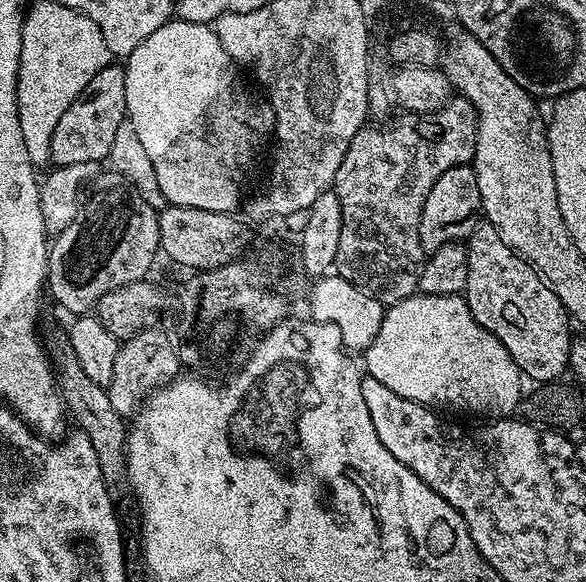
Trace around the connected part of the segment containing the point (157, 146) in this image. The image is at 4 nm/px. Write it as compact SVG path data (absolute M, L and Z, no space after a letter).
M174 17L159 29L155 29L155 33L151 33L151 37L147 37L147 41L143 41L143 45L139 45L139 49L132 51L124 60L123 66L125 69L125 88L127 89L125 113L130 123L135 125L139 141L146 149L147 157L151 159L164 202L174 207L190 207L191 209L207 209L208 211L226 213L236 212L237 202L241 199L241 186L245 183L245 174L248 173L249 166L256 161L257 154L265 147L265 142L268 139L270 142L274 138L275 113L268 98L262 97L256 90L253 92L241 80L242 72L239 70L238 64L234 63L233 58L227 53L227 49L223 49L223 41L219 41L216 30L208 23L192 23Z

